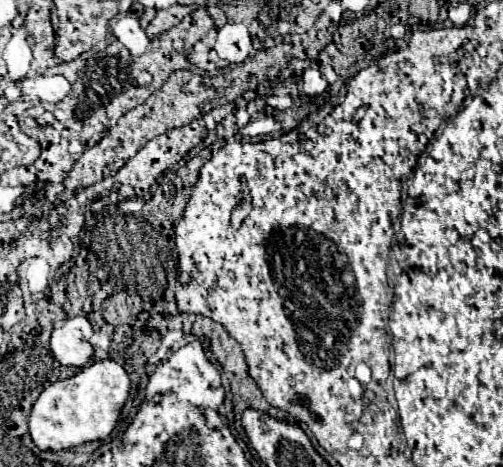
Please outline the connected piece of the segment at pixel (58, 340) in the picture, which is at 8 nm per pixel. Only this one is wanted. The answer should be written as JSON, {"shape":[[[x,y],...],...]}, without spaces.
{"shape":[[[73,317],[53,329],[51,353],[61,365],[85,367],[93,357],[91,323],[85,317]]]}

